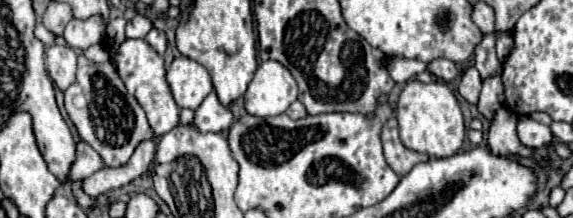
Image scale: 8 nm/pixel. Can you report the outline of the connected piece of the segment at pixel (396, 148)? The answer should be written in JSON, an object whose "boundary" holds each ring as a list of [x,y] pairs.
{"boundary":[[[392,110],[392,116],[388,118],[388,122],[382,126],[380,140],[382,140],[382,146],[384,146],[384,158],[386,158],[388,166],[398,176],[408,174],[420,162],[428,162],[428,156],[426,154],[408,150],[400,142],[400,138],[398,138],[398,124],[396,124],[396,112],[394,110]]]}

